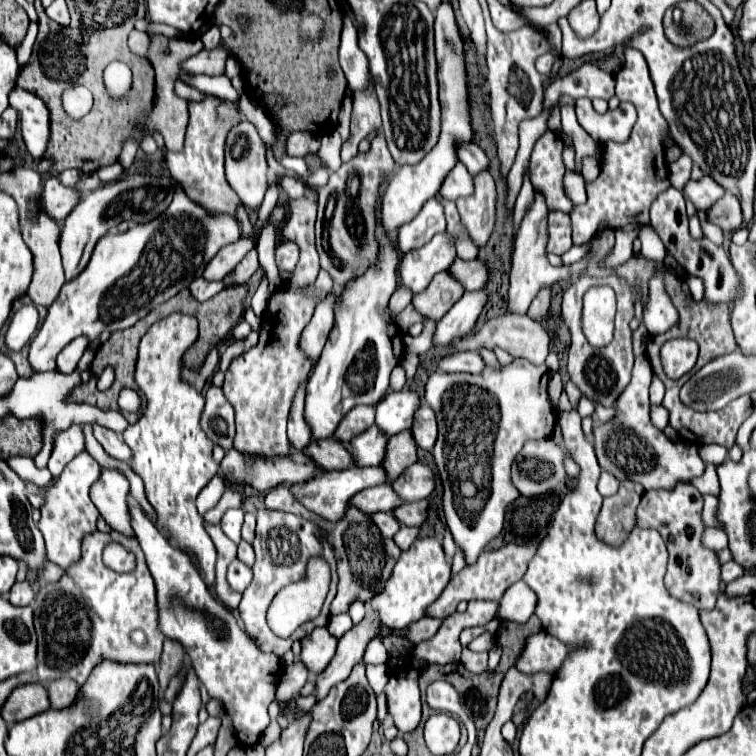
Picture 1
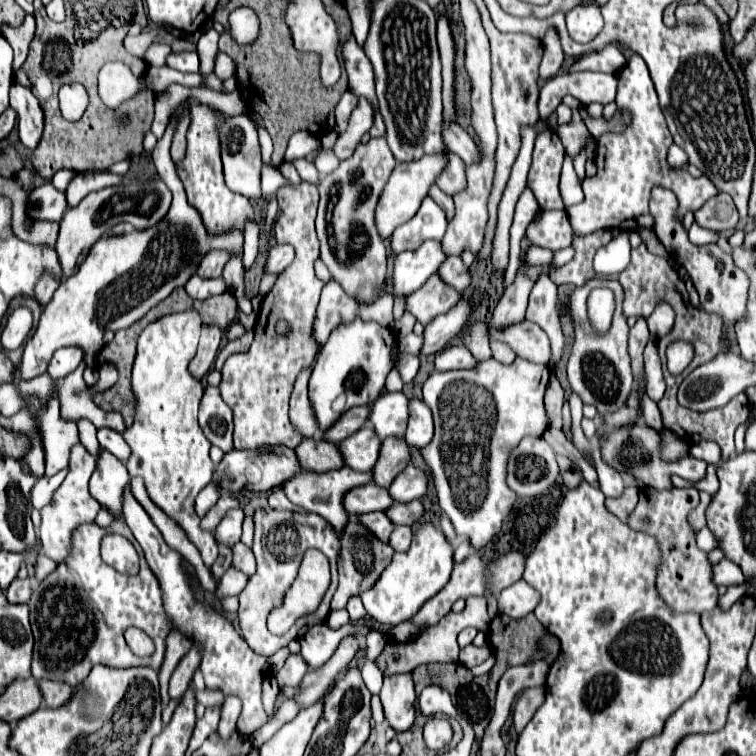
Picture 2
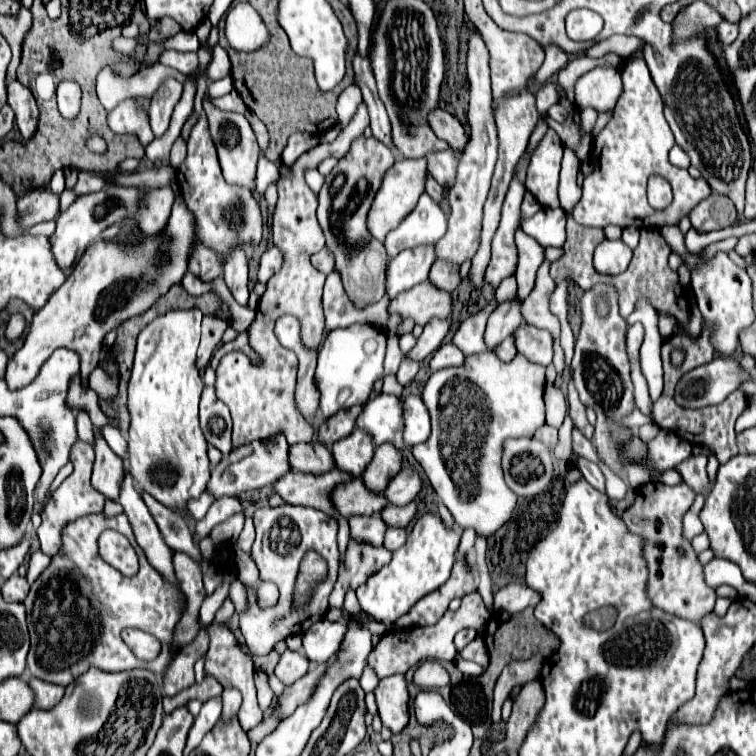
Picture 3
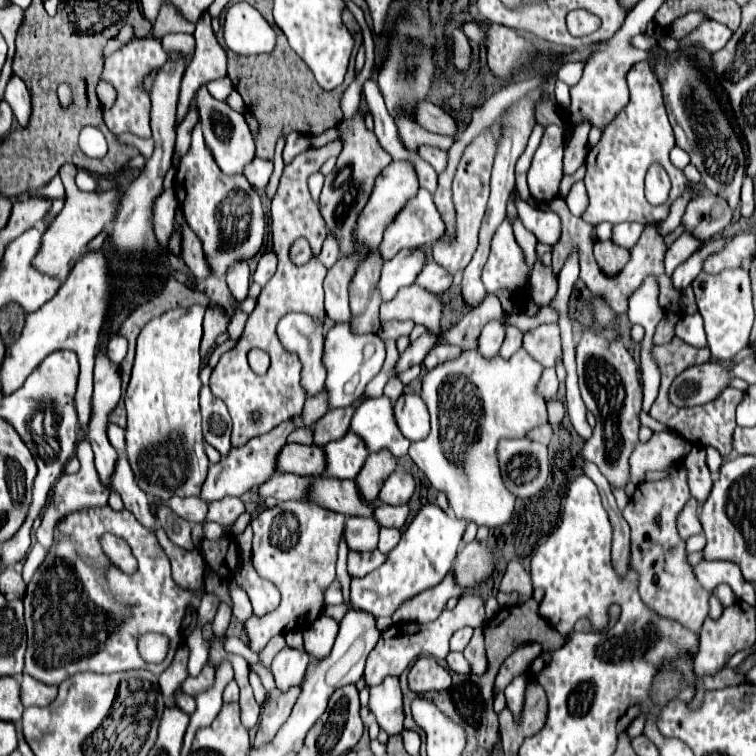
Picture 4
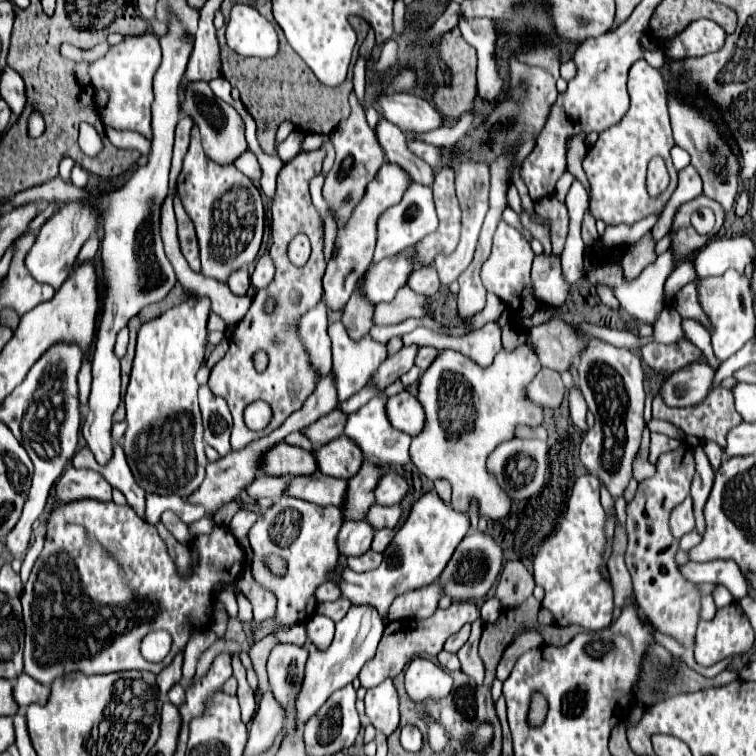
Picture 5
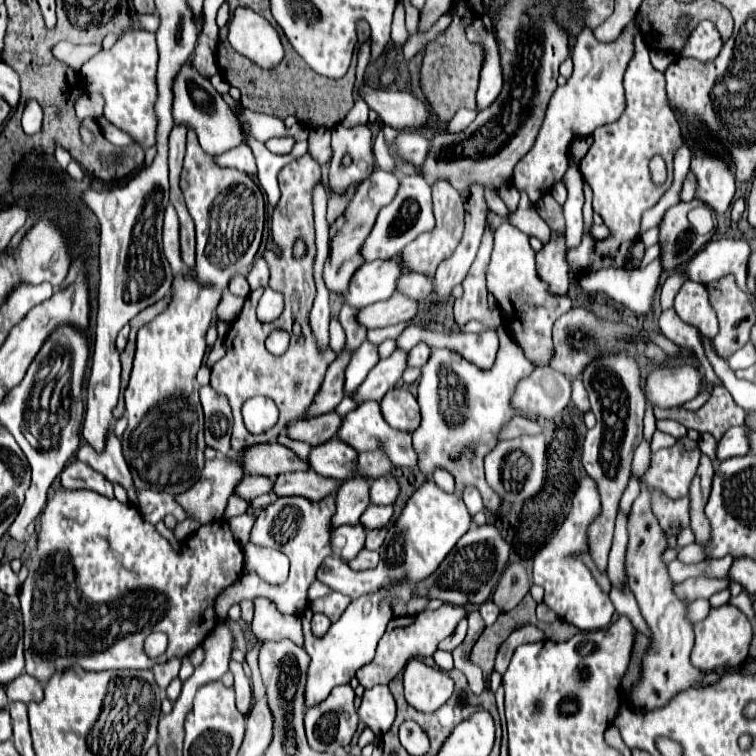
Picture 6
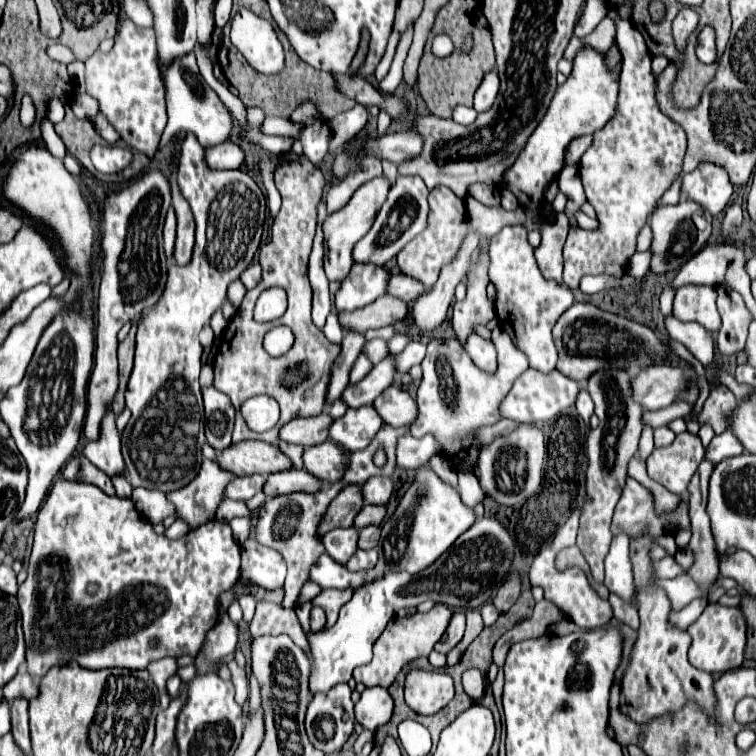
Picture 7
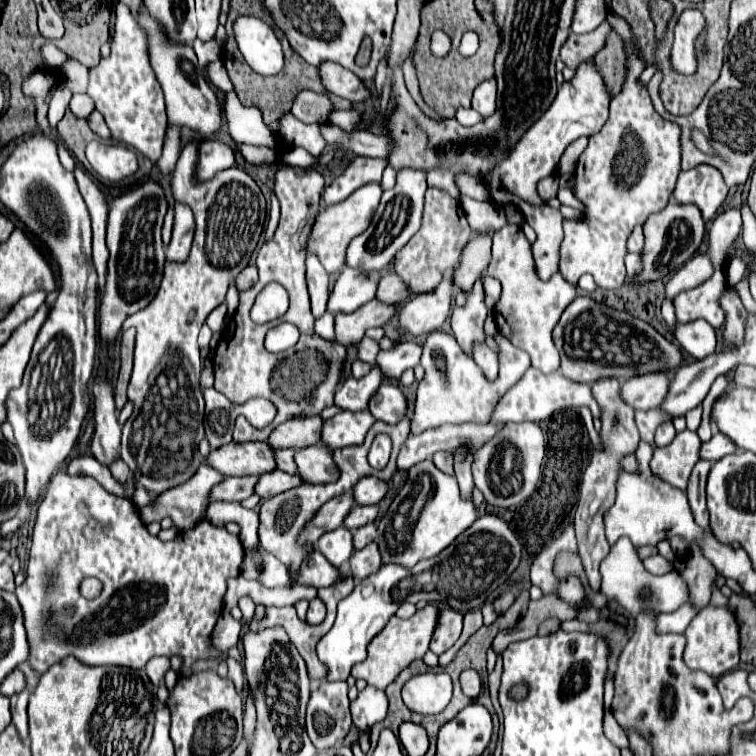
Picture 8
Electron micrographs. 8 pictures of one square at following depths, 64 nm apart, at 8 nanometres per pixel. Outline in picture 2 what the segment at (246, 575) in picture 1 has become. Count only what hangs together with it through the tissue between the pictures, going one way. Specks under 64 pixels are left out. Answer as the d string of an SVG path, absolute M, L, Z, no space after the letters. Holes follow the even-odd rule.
M230 566L228 572L222 576L222 586L216 590L216 598L220 600L222 596L238 596L240 590L244 590L248 582L246 574L240 574L236 566Z

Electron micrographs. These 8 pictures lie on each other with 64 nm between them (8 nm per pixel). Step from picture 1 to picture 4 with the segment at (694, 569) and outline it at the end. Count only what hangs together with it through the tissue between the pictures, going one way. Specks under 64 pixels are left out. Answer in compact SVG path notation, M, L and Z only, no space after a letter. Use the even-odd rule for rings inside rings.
M672 466L672 474L666 480L642 482L628 506L622 510L624 520L632 530L630 564L640 572L640 596L648 608L656 614L672 618L690 630L700 630L704 618L708 616L708 600L712 592L702 588L692 564L688 562L688 552L684 540L678 536L676 518L690 498L686 484L686 474L682 466Z

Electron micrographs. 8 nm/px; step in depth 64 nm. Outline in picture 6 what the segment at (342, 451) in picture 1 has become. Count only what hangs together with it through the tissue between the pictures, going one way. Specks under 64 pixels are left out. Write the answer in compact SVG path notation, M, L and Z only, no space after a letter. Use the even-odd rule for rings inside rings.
M274 442L274 444L256 444L246 448L244 452L244 472L246 474L262 474L268 478L276 478L280 474L308 470L308 460L296 458L292 450Z

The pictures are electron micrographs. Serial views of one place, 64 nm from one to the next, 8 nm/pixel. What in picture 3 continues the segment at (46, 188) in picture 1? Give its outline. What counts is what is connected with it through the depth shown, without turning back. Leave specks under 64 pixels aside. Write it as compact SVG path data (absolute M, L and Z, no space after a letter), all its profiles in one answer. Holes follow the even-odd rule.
M46 188L24 192L18 200L18 220L22 228L30 228L44 220L56 220L60 214L60 196Z

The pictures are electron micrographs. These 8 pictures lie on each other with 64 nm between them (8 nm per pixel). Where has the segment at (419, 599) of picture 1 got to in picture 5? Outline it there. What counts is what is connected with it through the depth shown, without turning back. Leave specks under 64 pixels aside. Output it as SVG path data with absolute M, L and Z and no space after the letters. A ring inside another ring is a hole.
M428 492L412 506L410 516L406 518L404 526L396 530L392 544L384 550L384 562L376 570L356 574L350 568L346 568L342 572L342 578L338 578L334 572L332 580L338 582L342 594L354 606L360 606L360 604L374 606L380 616L386 616L396 596L428 586L436 582L436 578L440 578L440 574L444 572L444 566L452 558L456 546L466 536L468 528L470 528L468 516L448 508L438 498L436 492Z

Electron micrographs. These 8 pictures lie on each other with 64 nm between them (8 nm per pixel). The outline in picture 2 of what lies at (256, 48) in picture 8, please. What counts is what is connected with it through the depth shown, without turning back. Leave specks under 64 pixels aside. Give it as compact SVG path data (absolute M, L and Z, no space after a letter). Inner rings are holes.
M238 8L230 14L230 34L238 44L248 44L258 36L258 18L250 8Z

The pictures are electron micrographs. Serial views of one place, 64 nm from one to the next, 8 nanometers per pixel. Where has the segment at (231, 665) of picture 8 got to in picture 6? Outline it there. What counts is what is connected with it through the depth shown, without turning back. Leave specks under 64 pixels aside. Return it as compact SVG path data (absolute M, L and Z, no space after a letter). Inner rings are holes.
M232 660L232 666L230 666L230 672L236 678L236 706L244 716L248 716L248 712L252 708L252 686L250 686L250 680L246 678L242 664L238 664L234 660Z

